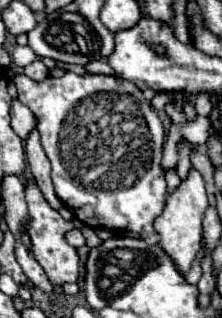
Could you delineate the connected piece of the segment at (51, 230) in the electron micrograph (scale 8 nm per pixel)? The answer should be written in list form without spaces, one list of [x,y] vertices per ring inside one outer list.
[[[35,179],[25,181],[25,197],[27,197],[27,209],[29,209],[29,225],[27,231],[31,235],[33,249],[31,253],[37,257],[39,265],[45,269],[49,281],[53,285],[63,285],[63,283],[77,283],[79,279],[79,253],[75,247],[71,247],[65,239],[65,233],[79,227],[79,221],[67,221],[59,215],[57,209],[53,209],[47,199],[43,197],[41,189],[37,187]]]

